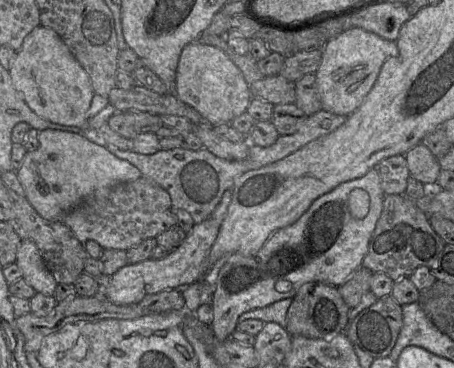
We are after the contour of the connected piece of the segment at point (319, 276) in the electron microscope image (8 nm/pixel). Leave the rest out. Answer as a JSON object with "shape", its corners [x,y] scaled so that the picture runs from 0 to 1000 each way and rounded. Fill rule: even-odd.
{"shape":[[[830,454],[802,478],[756,495],[722,524],[694,541],[667,584],[645,609],[604,630],[577,674],[559,693],[535,696],[524,688],[489,701],[467,726],[458,750],[467,753],[471,799],[467,813],[469,867],[463,880],[476,918],[485,927],[509,921],[526,880],[524,864],[540,848],[593,832],[630,810],[645,810],[659,783],[681,766],[709,766],[747,780],[771,747],[797,726],[813,677],[813,658],[844,571],[848,524]],[[782,514],[806,519],[815,538],[813,576],[800,595],[780,592],[769,573],[769,533]]]}

